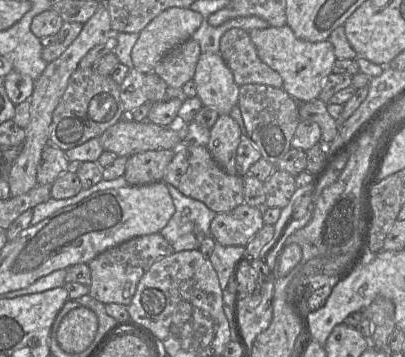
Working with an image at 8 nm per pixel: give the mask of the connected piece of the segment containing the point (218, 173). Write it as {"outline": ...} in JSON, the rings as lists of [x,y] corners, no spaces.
{"outline":[[[183,146],[175,150],[174,157],[164,171],[163,181],[177,188],[185,196],[203,202],[215,213],[229,212],[245,203],[243,177],[226,173],[205,146]]]}

